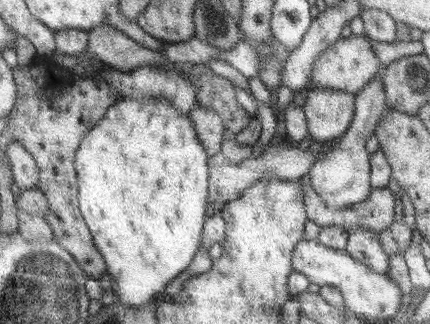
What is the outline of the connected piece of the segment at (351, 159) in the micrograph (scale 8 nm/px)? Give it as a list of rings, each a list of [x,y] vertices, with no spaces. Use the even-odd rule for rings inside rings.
[[[381,75],[356,94],[356,113],[353,115],[352,125],[338,140],[333,141],[331,147],[317,162],[310,167],[311,186],[320,194],[328,211],[346,209],[348,206],[362,203],[369,198],[372,184],[372,153],[366,147],[370,135],[374,134],[380,117],[387,107],[388,95],[384,89]]]

